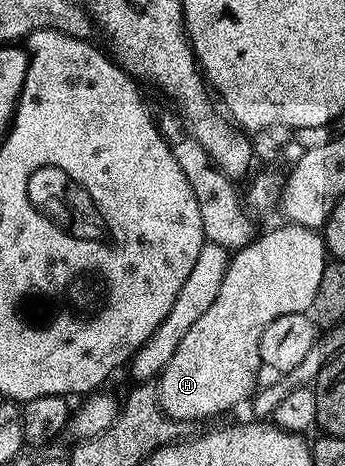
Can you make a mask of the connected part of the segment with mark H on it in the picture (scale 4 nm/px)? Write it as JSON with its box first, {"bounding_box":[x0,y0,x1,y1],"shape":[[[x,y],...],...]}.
{"bounding_box":[157,235,315,423],"shape":[[[258,235],[247,247],[230,256],[215,303],[211,303],[195,327],[183,335],[175,347],[175,355],[171,355],[171,363],[167,363],[159,375],[157,398],[166,417],[194,423],[225,413],[240,401],[248,402],[259,385],[257,372],[263,369],[259,359],[259,335],[263,335],[263,327],[279,319],[279,315],[308,313],[315,299],[315,283],[309,287],[291,287],[297,283],[277,281],[277,285],[271,287],[267,259],[261,257],[263,247],[265,243],[259,243]]]}

